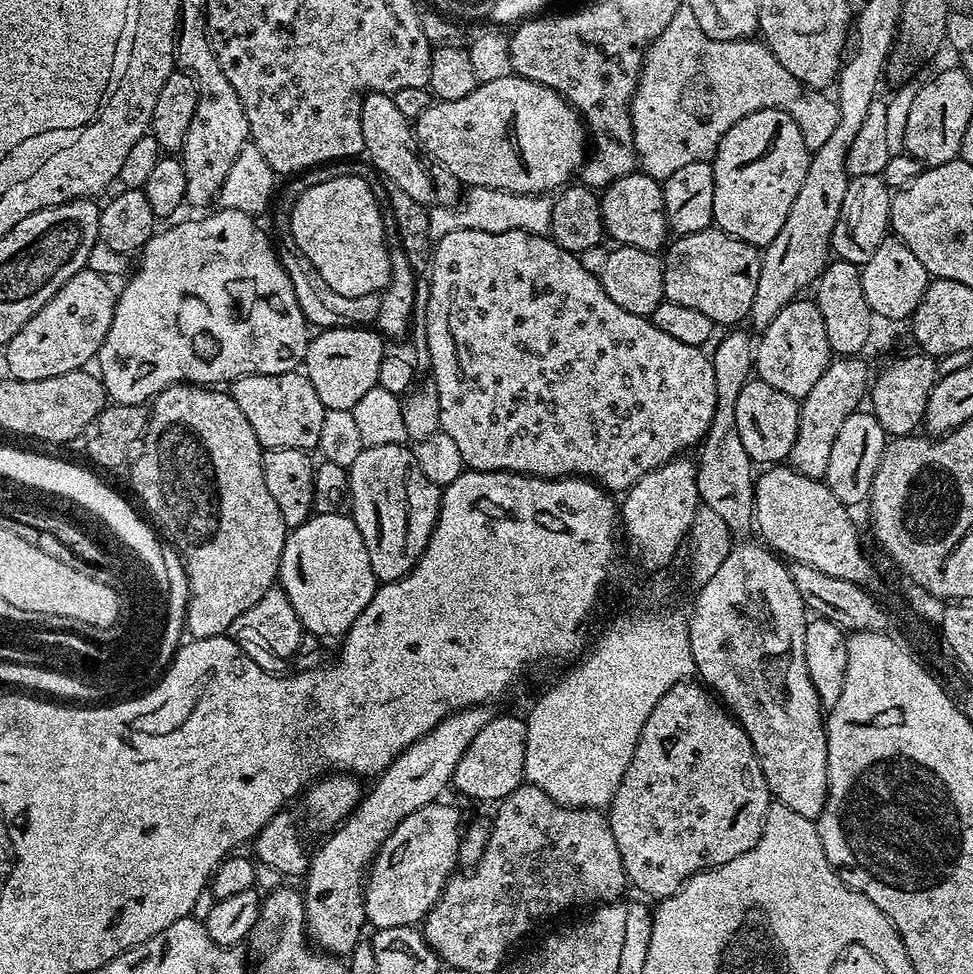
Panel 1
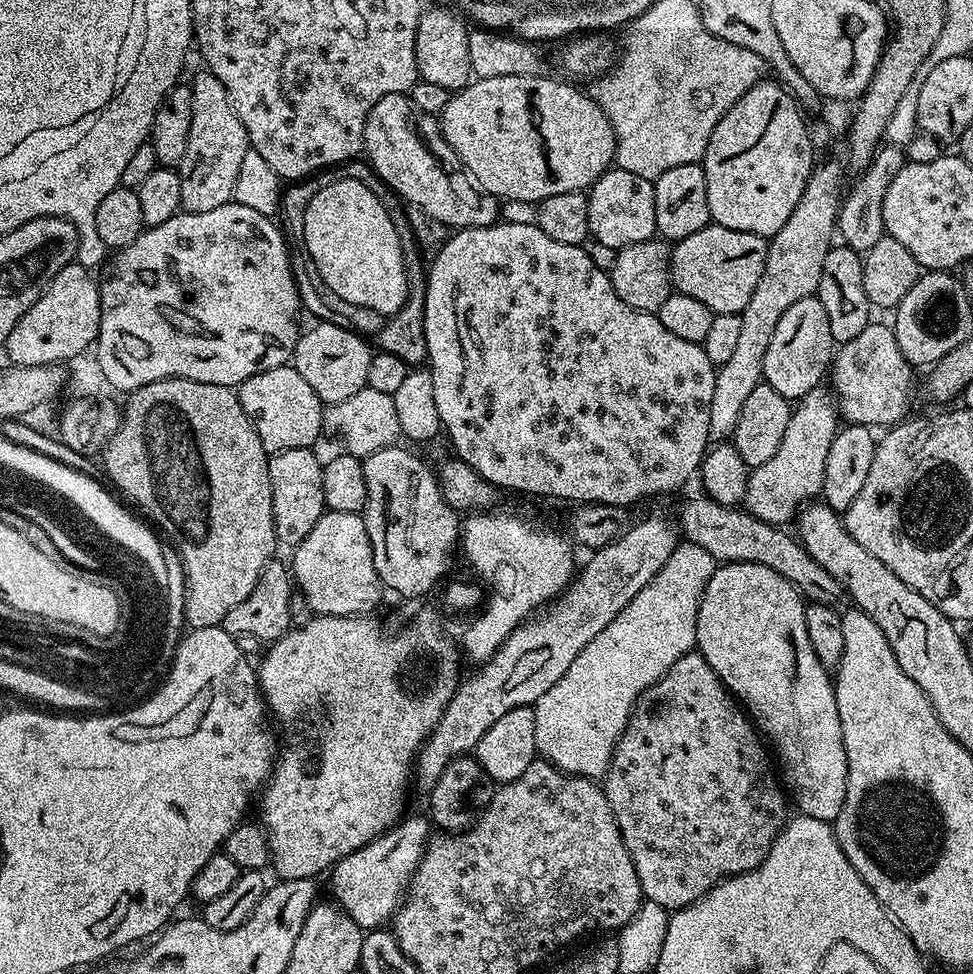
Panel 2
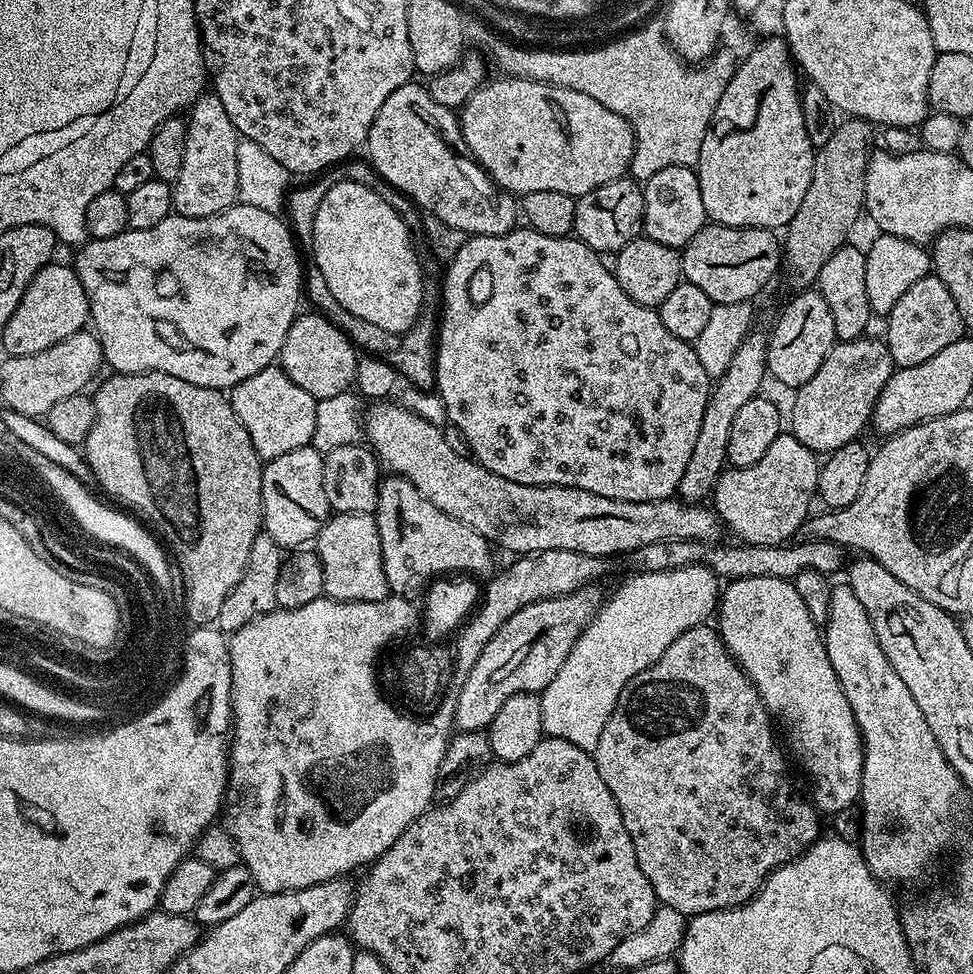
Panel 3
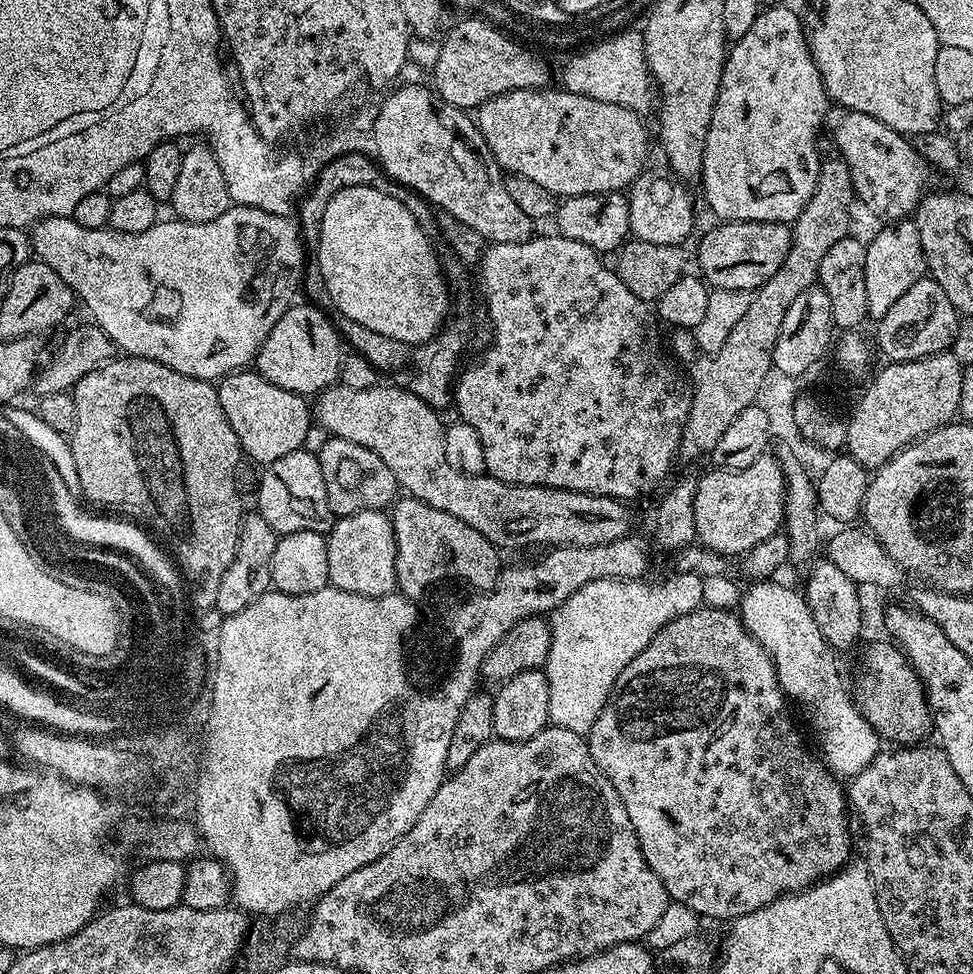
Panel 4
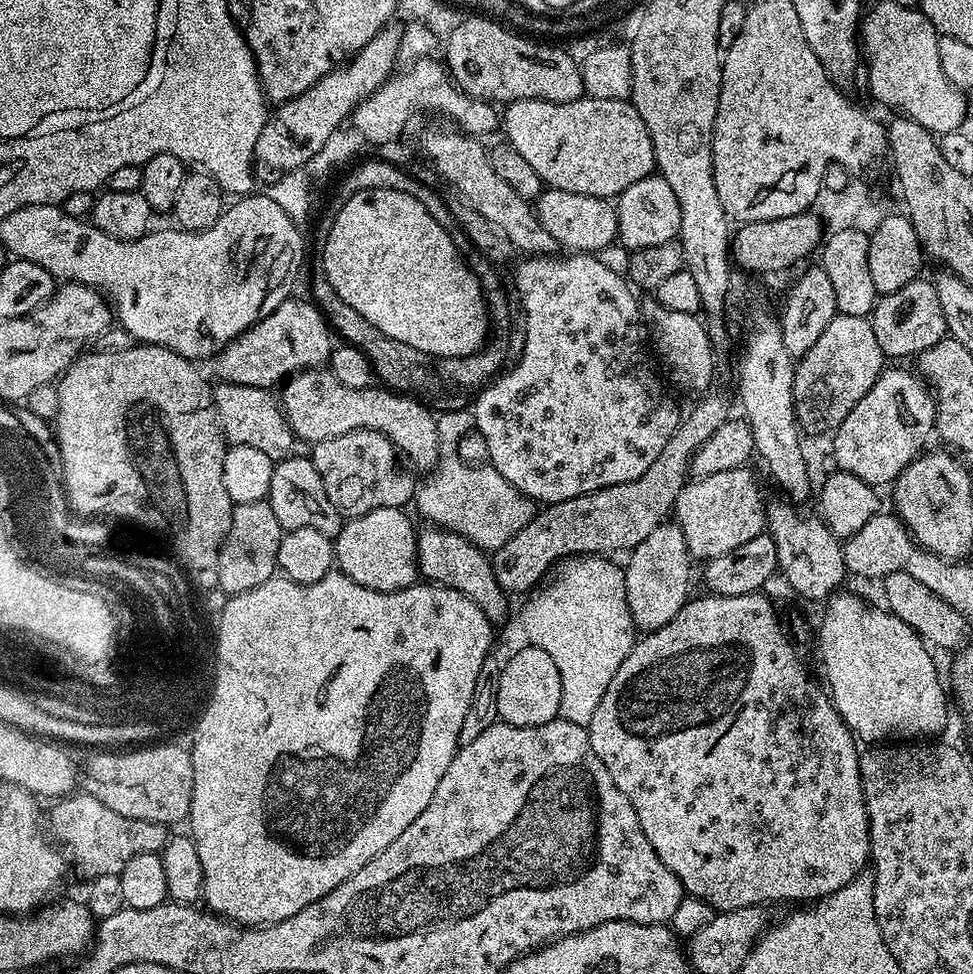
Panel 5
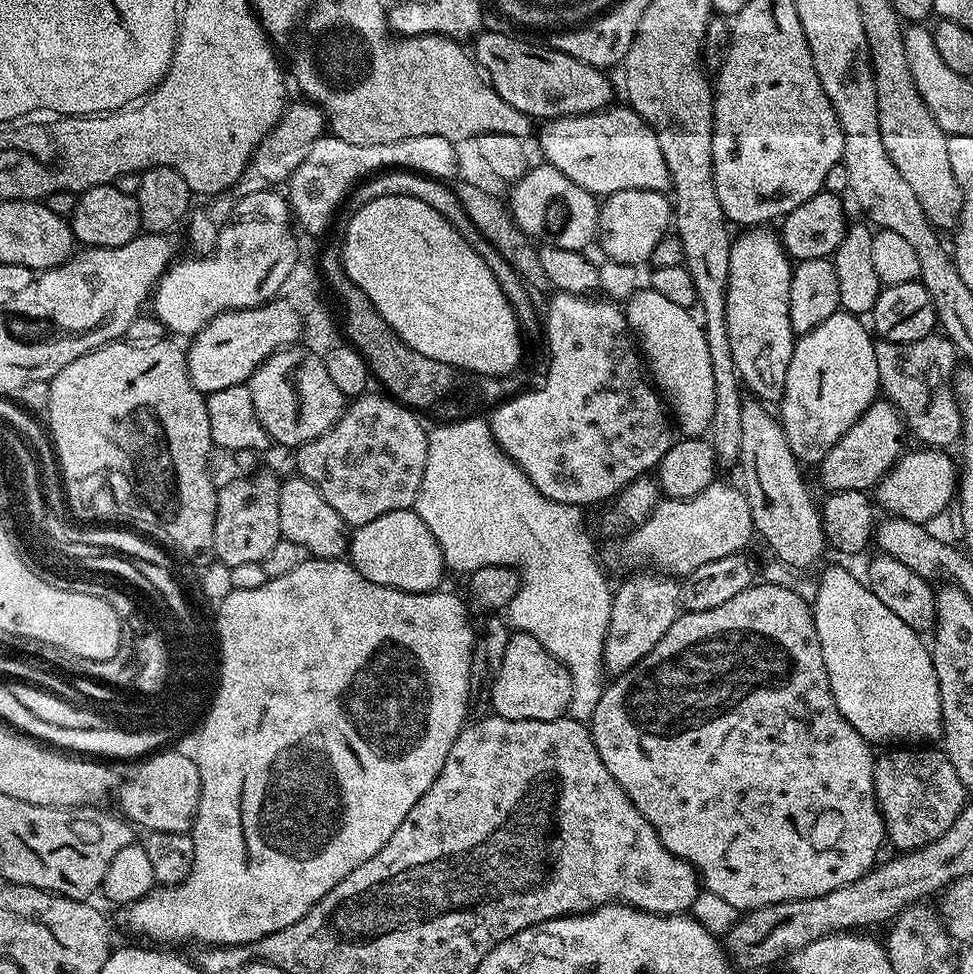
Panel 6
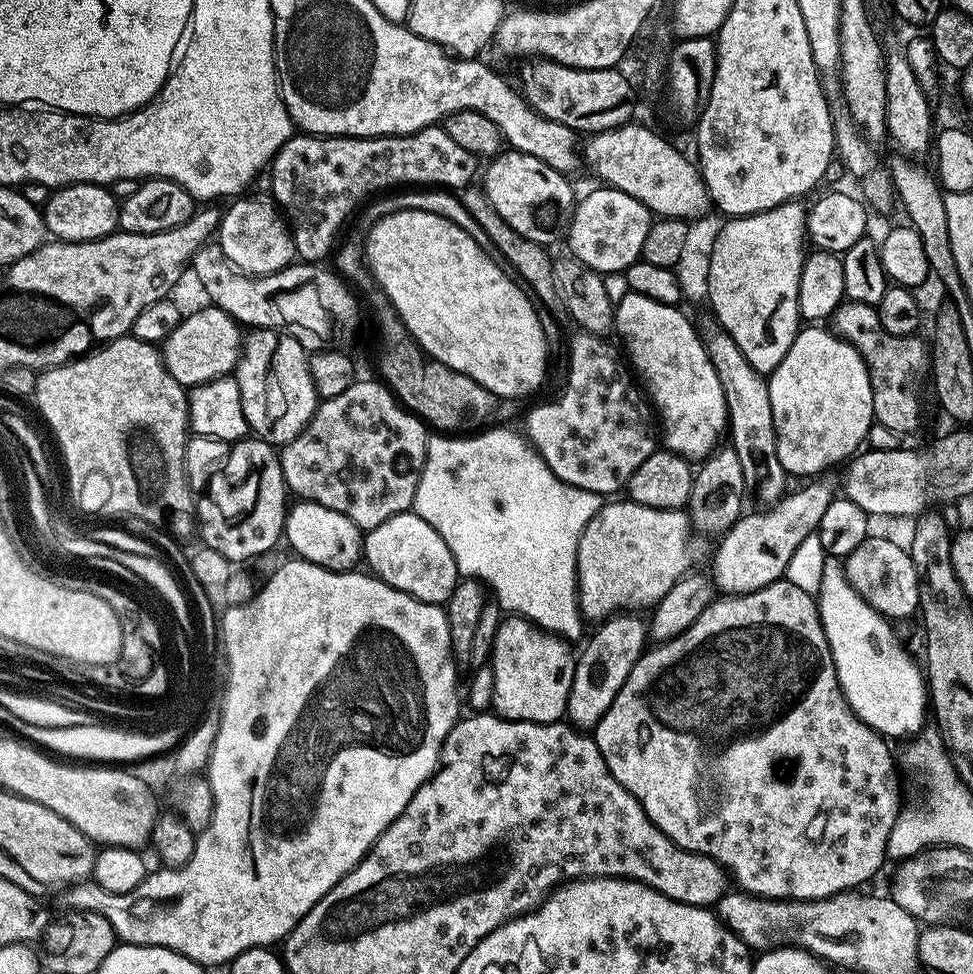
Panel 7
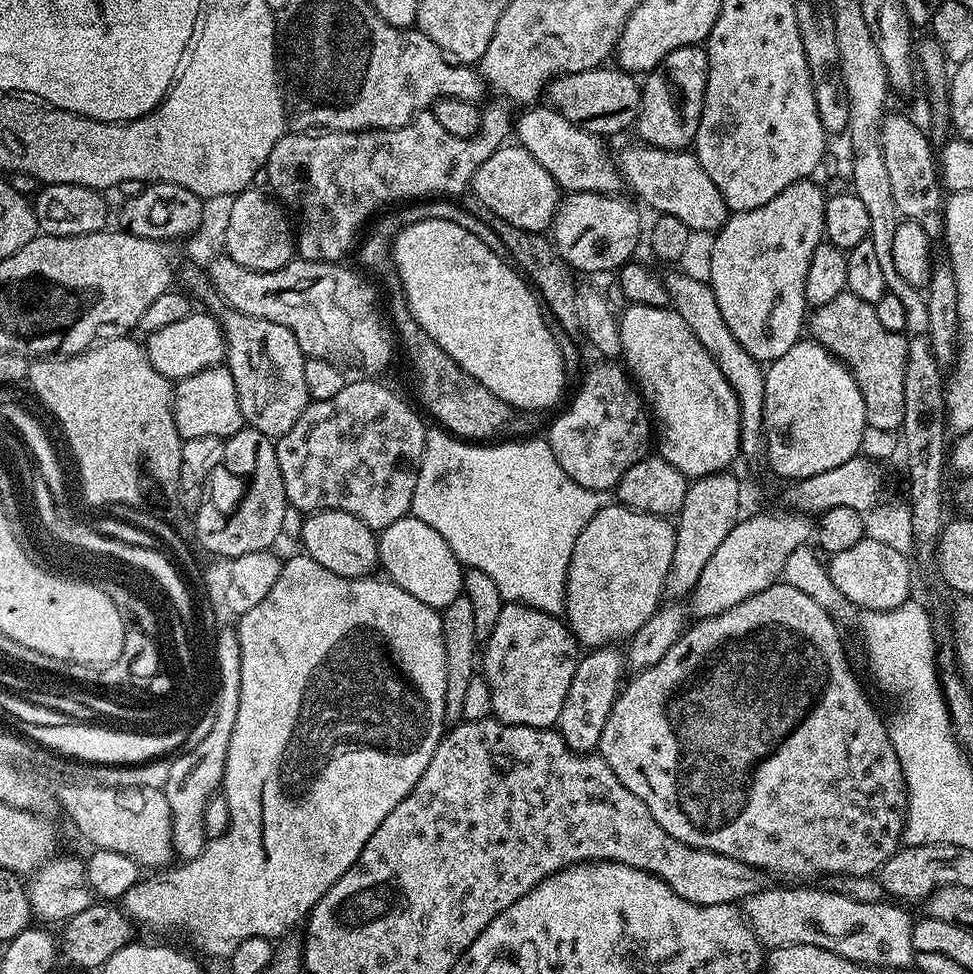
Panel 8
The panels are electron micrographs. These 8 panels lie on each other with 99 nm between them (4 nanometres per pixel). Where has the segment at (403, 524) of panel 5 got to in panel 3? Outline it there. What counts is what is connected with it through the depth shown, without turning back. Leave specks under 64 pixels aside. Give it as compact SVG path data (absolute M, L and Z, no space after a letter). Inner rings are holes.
M341 512L333 515L316 537L314 551L321 562L325 597L374 602L389 595L375 515L366 512Z

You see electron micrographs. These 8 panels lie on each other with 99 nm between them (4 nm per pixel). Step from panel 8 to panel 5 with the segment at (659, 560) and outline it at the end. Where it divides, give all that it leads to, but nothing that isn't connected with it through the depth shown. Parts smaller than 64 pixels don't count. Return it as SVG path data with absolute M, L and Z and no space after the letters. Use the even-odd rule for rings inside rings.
M745 466L721 470L718 474L692 478L685 483L676 499L674 523L685 535L689 556L707 562L738 550L742 542L750 542L750 538L758 538L765 531L766 499L750 469Z

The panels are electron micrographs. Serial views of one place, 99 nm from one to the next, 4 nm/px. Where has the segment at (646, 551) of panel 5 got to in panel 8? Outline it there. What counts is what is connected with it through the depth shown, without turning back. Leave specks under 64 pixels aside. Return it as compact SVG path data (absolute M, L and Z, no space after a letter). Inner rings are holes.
M608 645L604 648L591 649L577 661L574 679L566 692L562 711L556 723L560 736L571 749L581 754L595 751L600 744L606 718L609 717L614 701L619 695L625 671L626 660L617 647Z

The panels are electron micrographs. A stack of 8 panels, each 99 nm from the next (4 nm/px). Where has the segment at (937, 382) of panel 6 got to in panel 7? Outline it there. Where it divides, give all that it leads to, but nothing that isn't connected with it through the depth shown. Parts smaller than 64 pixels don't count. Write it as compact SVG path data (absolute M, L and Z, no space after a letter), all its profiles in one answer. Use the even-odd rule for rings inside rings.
M845 299L844 303L836 307L834 313L835 331L849 340L858 350L858 354L868 364L870 374L870 386L874 390L874 414L875 423L884 428L889 428L892 432L912 432L920 424L920 399L924 396L924 384L930 380L930 348L919 339L919 335L899 336L890 334L880 321L880 313L873 305L863 304Z

